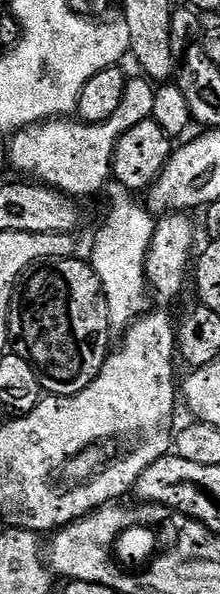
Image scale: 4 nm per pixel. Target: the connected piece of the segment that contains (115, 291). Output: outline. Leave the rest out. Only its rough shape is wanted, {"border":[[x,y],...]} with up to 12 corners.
{"border":[[116,203],[88,261],[110,325],[148,310],[146,253],[156,218]]}

